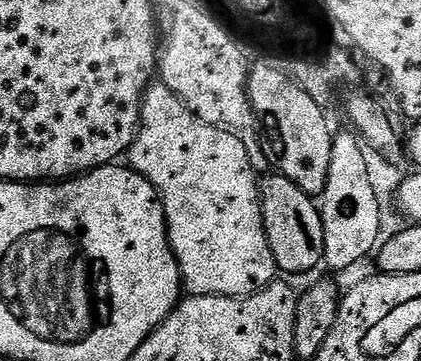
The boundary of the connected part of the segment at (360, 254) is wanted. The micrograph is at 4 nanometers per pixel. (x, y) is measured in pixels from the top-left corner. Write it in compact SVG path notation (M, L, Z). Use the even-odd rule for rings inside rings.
M351 131L333 135L330 154L330 174L319 201L319 227L328 231L328 249L323 249L322 260L332 267L333 273L353 265L359 260L367 261L377 251L381 243L380 202L374 177L366 170L363 157L365 145L360 136Z

